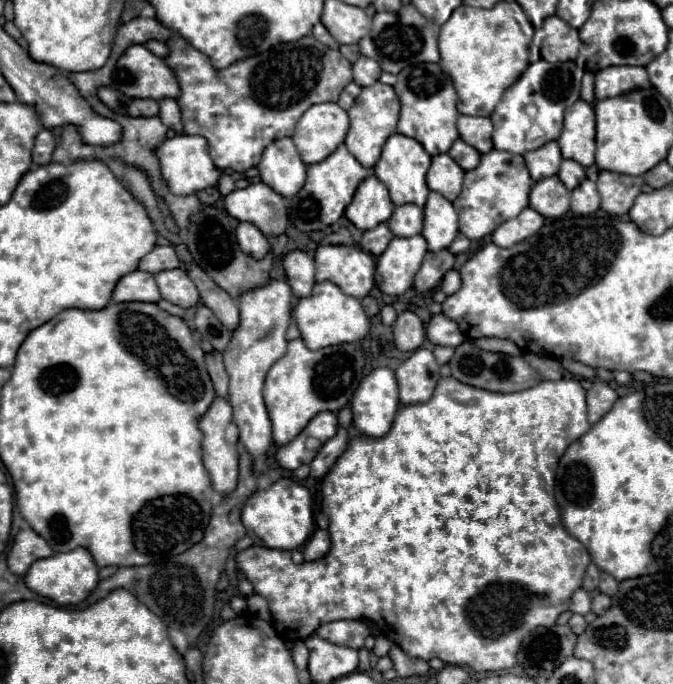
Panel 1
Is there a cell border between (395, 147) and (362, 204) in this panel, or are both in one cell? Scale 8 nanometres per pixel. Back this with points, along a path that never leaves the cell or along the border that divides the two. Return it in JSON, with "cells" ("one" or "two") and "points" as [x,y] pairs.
{"cells":"two","points":[[371,173],[375,174],[375,177],[379,179],[381,183],[384,183],[384,186],[387,188],[387,191],[389,191],[391,201],[396,206]]}

